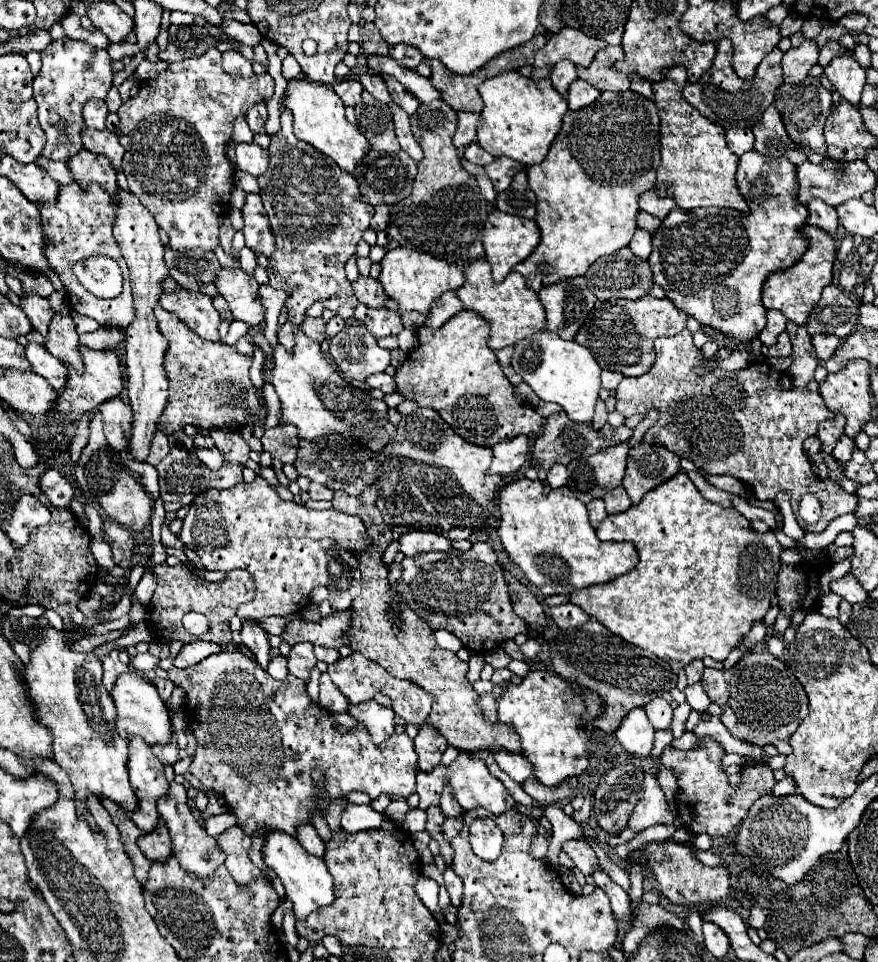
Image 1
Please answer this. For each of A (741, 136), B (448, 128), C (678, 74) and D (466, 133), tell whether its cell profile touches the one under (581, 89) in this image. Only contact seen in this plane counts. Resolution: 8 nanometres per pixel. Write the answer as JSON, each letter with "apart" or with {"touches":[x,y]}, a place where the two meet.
{"A":"apart","B":"apart","C":"apart","D":"apart"}

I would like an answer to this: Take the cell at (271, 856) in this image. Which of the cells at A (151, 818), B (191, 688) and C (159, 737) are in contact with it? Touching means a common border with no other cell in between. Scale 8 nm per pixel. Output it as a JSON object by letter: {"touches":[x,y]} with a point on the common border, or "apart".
{"A":"apart","B":{"touches":[281,831]},"C":"apart"}

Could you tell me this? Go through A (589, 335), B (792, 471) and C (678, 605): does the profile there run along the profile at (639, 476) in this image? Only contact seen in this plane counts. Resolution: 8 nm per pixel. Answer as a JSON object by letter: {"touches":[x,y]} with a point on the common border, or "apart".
{"A":"apart","B":{"touches":[665,446]},"C":{"touches":[655,487]}}

